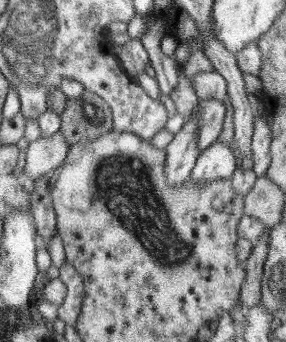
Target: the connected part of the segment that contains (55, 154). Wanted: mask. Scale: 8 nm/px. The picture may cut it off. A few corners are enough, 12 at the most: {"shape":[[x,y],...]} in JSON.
{"shape":[[58,131],[30,142],[24,178],[52,174],[69,153]]}

